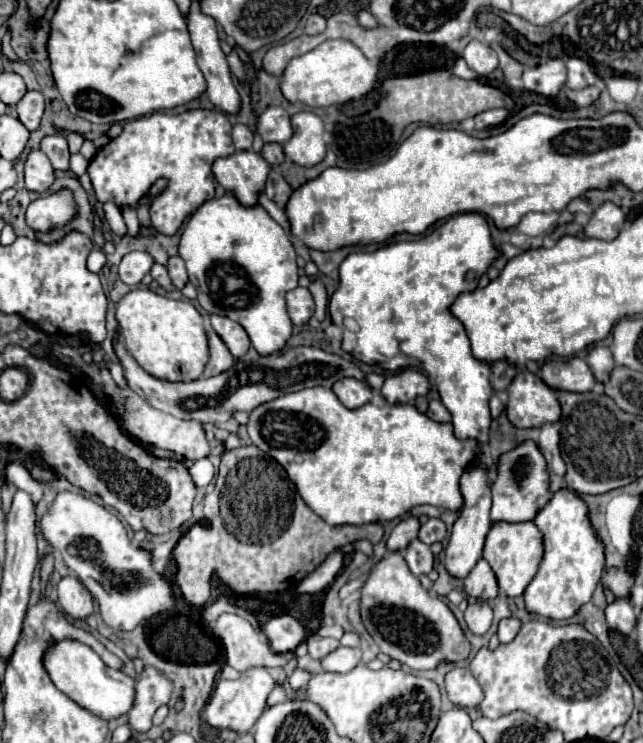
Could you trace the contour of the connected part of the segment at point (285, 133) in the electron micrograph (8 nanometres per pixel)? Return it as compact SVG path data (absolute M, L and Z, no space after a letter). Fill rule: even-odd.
M269 106L259 116L257 132L261 134L263 142L279 142L283 144L293 134L289 114L281 106Z

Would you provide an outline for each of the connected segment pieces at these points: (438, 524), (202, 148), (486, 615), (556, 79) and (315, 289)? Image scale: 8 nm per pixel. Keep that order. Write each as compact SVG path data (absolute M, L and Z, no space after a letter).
M429 518L419 530L419 540L425 544L433 544L433 542L441 542L445 534L447 534L445 522L441 518Z
M187 110L183 114L155 112L125 122L121 136L113 138L91 158L87 174L91 176L95 198L99 202L113 200L119 208L121 204L133 204L135 208L137 200L157 178L167 178L169 188L155 198L149 214L153 228L171 236L201 204L215 196L211 164L215 158L233 152L235 146L227 114L219 110Z
M473 602L465 610L465 622L473 634L485 634L493 622L493 610L487 602Z
M549 58L535 68L525 68L523 86L543 96L555 96L563 88L567 78L565 62L561 58Z
M315 278L309 284L309 292L313 294L313 300L315 300L315 316L317 316L317 320L323 320L327 314L327 290L325 290L323 282L319 278Z

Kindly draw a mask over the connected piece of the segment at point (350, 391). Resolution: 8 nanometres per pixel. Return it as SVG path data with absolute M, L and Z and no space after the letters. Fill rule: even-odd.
M339 380L333 386L333 392L337 398L347 406L347 408L359 408L367 402L371 402L373 392L369 390L367 384L361 384L359 380Z

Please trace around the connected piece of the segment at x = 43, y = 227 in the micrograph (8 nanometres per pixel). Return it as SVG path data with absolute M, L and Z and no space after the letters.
M59 190L55 194L49 194L45 198L37 198L27 206L27 226L35 232L49 232L53 228L65 228L75 216L77 210L69 200L65 200L67 190Z

